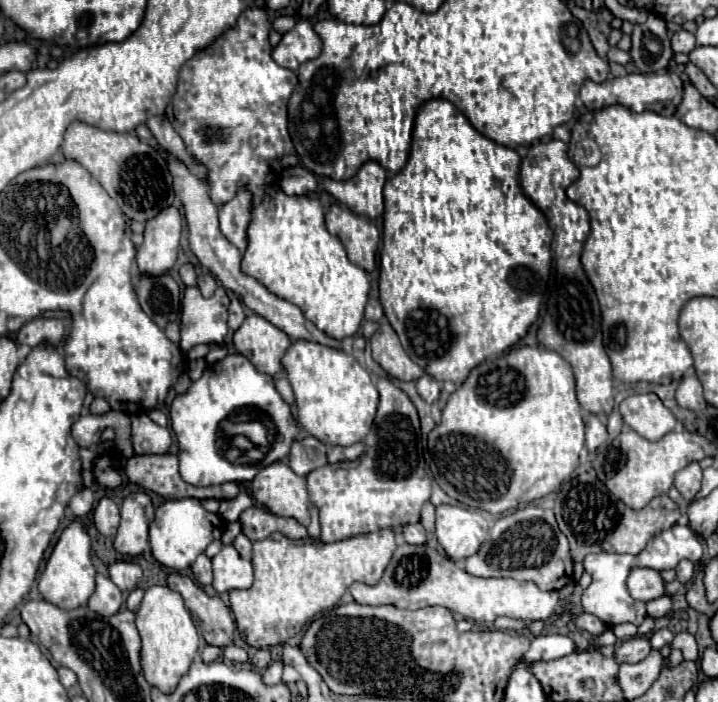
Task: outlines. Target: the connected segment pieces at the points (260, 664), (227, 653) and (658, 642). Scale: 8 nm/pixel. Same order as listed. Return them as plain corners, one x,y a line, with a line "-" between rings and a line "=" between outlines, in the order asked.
257,650
255,652
255,656
253,656
253,660
251,660
251,664
257,668
257,670
265,670
267,666
269,666
269,662
271,662
271,654
269,654
269,650
=
235,644
227,646
227,648
223,650
223,656
225,656
227,660
231,660
231,662
247,662
247,652
245,652
243,648
235,646
=
661,628
661,630
653,632
653,634
651,634
651,638
649,638
651,648
653,648
653,650
659,650
659,648
663,648
665,644
671,644
673,636
675,636
675,634
673,634
671,630
667,630
667,628

